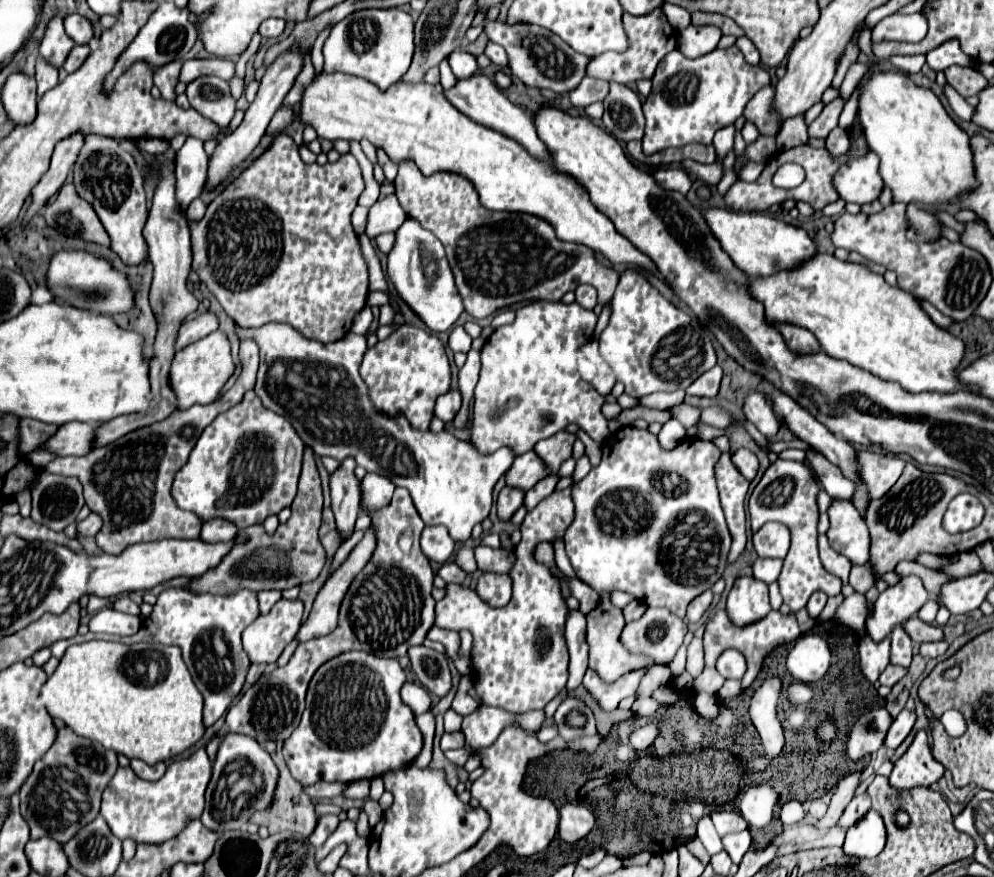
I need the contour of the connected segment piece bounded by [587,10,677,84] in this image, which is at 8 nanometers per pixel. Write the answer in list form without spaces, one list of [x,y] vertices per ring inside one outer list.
[[[661,10],[645,16],[633,16],[629,12],[623,14],[623,28],[629,40],[629,48],[625,52],[605,52],[593,58],[587,66],[587,76],[601,78],[607,82],[623,82],[633,84],[641,78],[651,78],[659,60],[677,48],[677,30],[669,24],[667,16]]]

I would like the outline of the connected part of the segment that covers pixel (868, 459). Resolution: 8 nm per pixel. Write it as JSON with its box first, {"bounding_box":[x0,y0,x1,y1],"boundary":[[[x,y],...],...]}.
{"bounding_box":[859,450,905,498],"boundary":[[[865,450],[859,452],[859,464],[861,464],[861,478],[865,478],[865,484],[869,488],[869,496],[881,498],[901,476],[905,460],[899,456],[875,454]]]}

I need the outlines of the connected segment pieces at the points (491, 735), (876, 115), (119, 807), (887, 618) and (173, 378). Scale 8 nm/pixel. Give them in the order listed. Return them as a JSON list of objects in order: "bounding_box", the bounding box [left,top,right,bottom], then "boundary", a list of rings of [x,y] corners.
[{"bounding_box":[463,706,513,752],"boundary":[[[479,706],[473,714],[463,718],[463,734],[465,734],[465,748],[469,752],[491,746],[491,740],[499,736],[503,726],[507,726],[513,718],[499,708]]]},{"bounding_box":[859,72,977,208],"boundary":[[[879,72],[867,84],[859,98],[861,126],[869,148],[879,156],[879,174],[887,188],[893,192],[895,202],[917,202],[929,208],[945,208],[959,200],[959,196],[977,190],[973,150],[969,146],[969,134],[961,130],[945,112],[939,98],[929,90],[915,86],[907,76],[899,72]]]},{"bounding_box":[101,748,211,844],"boundary":[[[205,748],[195,750],[191,756],[187,758],[177,758],[175,762],[171,762],[167,766],[167,772],[163,774],[163,778],[149,782],[139,778],[131,768],[117,768],[111,784],[107,786],[105,794],[103,794],[103,802],[101,802],[101,816],[105,818],[105,822],[109,824],[109,828],[113,830],[113,834],[119,840],[127,840],[131,838],[135,844],[161,844],[167,842],[171,838],[175,838],[181,830],[185,830],[185,826],[191,820],[197,820],[203,812],[205,806],[205,788],[209,784],[211,778],[211,762],[205,754]]]},{"bounding_box":[867,576,929,640],"boundary":[[[905,576],[895,586],[879,594],[873,604],[873,614],[867,618],[867,634],[873,640],[889,636],[895,624],[915,616],[929,600],[929,594],[919,576]]]},{"bounding_box":[169,330,235,410],"boundary":[[[219,330],[179,350],[169,368],[169,386],[175,394],[177,410],[191,408],[193,404],[211,404],[221,392],[227,378],[233,374],[233,368],[235,366],[229,352],[229,340]]]}]

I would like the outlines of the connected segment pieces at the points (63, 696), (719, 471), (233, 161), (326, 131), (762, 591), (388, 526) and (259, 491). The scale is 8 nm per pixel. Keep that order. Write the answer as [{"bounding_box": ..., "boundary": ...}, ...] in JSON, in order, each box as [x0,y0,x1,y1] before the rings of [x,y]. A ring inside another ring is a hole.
[{"bounding_box":[41,640,205,764],"boundary":[[[93,640],[93,642],[85,642],[85,644],[77,644],[77,646],[69,646],[67,652],[63,654],[57,670],[47,678],[47,682],[41,688],[41,702],[45,704],[45,708],[49,710],[49,714],[61,722],[65,722],[73,732],[77,732],[83,738],[89,740],[97,740],[99,744],[103,744],[105,748],[113,748],[119,754],[125,754],[127,758],[141,758],[149,764],[155,764],[159,760],[167,760],[179,752],[183,752],[185,748],[193,746],[197,740],[201,740],[205,726],[201,722],[201,712],[203,712],[203,698],[201,692],[197,690],[197,686],[191,680],[191,674],[181,658],[181,650],[177,650],[177,646],[157,646],[157,644],[133,644],[133,646],[125,646],[119,642],[105,642],[105,640]]]},{"bounding_box":[715,452,749,564],"boundary":[[[723,452],[715,464],[715,480],[721,496],[721,506],[727,518],[727,526],[733,536],[733,544],[729,552],[729,564],[733,564],[739,558],[739,554],[745,550],[745,542],[747,542],[743,502],[745,502],[749,482],[735,468],[729,452]]]},{"bounding_box":[201,48,309,196],"boundary":[[[305,48],[305,50],[293,50],[293,52],[289,52],[289,54],[283,54],[281,58],[277,58],[277,62],[273,62],[273,66],[267,68],[261,84],[259,84],[259,92],[257,92],[253,104],[247,108],[243,122],[241,122],[231,134],[227,134],[221,142],[217,142],[215,152],[213,152],[211,158],[209,158],[207,180],[205,180],[203,190],[201,190],[203,196],[209,196],[211,192],[215,192],[217,186],[221,186],[221,184],[227,180],[227,176],[255,150],[255,146],[259,144],[259,140],[263,138],[263,134],[265,134],[265,130],[267,130],[267,126],[269,126],[269,120],[273,118],[275,110],[283,104],[283,98],[285,98],[287,92],[291,90],[291,86],[293,86],[293,82],[295,82],[295,76],[297,76],[299,70],[301,70],[303,54],[305,54],[305,52],[309,52],[309,48]]]},{"bounding_box":[301,72,659,276],"boundary":[[[323,72],[315,76],[303,94],[301,120],[311,124],[319,138],[367,138],[373,146],[381,146],[393,162],[413,158],[423,174],[439,170],[457,172],[477,186],[485,208],[535,214],[551,222],[561,240],[585,244],[609,258],[611,264],[639,264],[659,276],[655,264],[617,232],[613,222],[589,202],[583,188],[565,176],[557,176],[549,166],[531,158],[511,138],[465,118],[465,114],[445,98],[441,84],[397,82],[381,92],[377,86],[357,76]]]},{"bounding_box":[727,576,771,626],"boundary":[[[739,576],[727,598],[727,612],[737,626],[765,618],[771,612],[769,586],[753,576]]]},{"bounding_box":[225,488,435,744],"boundary":[[[397,488],[391,504],[377,510],[377,514],[369,514],[369,516],[373,518],[371,526],[377,530],[377,550],[375,550],[369,566],[365,566],[365,570],[361,570],[361,574],[357,574],[357,578],[349,586],[349,592],[345,594],[341,610],[339,610],[337,628],[327,636],[299,644],[287,666],[275,668],[271,674],[265,674],[257,684],[253,684],[241,696],[241,700],[229,708],[227,718],[225,718],[225,728],[229,732],[245,734],[245,736],[257,740],[259,744],[265,744],[267,740],[285,740],[299,726],[301,714],[305,710],[305,692],[307,692],[309,680],[321,664],[325,664],[327,660],[331,660],[343,652],[349,652],[349,650],[363,650],[363,652],[369,652],[369,654],[381,656],[381,658],[399,658],[399,656],[407,654],[409,646],[423,644],[429,628],[435,624],[435,600],[431,598],[433,570],[431,570],[427,556],[419,548],[423,520],[417,514],[417,510],[411,502],[411,496],[405,488]],[[405,530],[411,530],[411,536],[413,536],[413,546],[407,552],[403,552],[399,548],[399,538],[403,536]]]},{"bounding_box":[171,390,305,528],"boundary":[[[251,390],[237,406],[227,410],[225,414],[219,414],[203,430],[187,464],[175,474],[173,480],[171,494],[181,510],[189,510],[197,514],[203,522],[213,518],[223,518],[233,522],[237,528],[245,528],[253,524],[263,524],[263,520],[269,514],[279,514],[281,508],[293,502],[297,492],[297,480],[301,474],[301,456],[305,444],[301,442],[299,434],[293,430],[293,426],[289,426],[285,418],[273,413],[275,412],[267,410],[261,404],[257,394]]]}]

